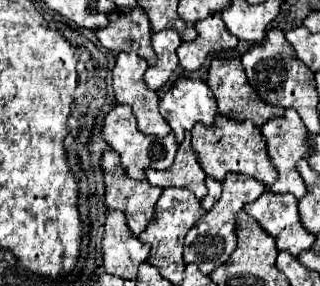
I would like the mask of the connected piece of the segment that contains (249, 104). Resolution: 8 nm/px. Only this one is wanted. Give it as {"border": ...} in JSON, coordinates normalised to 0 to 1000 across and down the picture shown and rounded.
{"border":[[[728,199],[728,206],[666,206],[666,213],[659,213],[659,234],[653,234],[647,297],[659,304],[659,318],[666,318],[666,332],[672,332],[684,395],[697,395],[697,402],[709,402],[709,409],[722,409],[722,416],[784,423],[791,437],[816,444],[828,423],[884,402],[884,381],[853,374],[853,367],[834,367],[834,360],[797,325],[797,311],[784,311],[784,297],[778,297],[778,283],[772,283],[772,262],[766,262],[766,241],[759,241],[747,199]]]}

